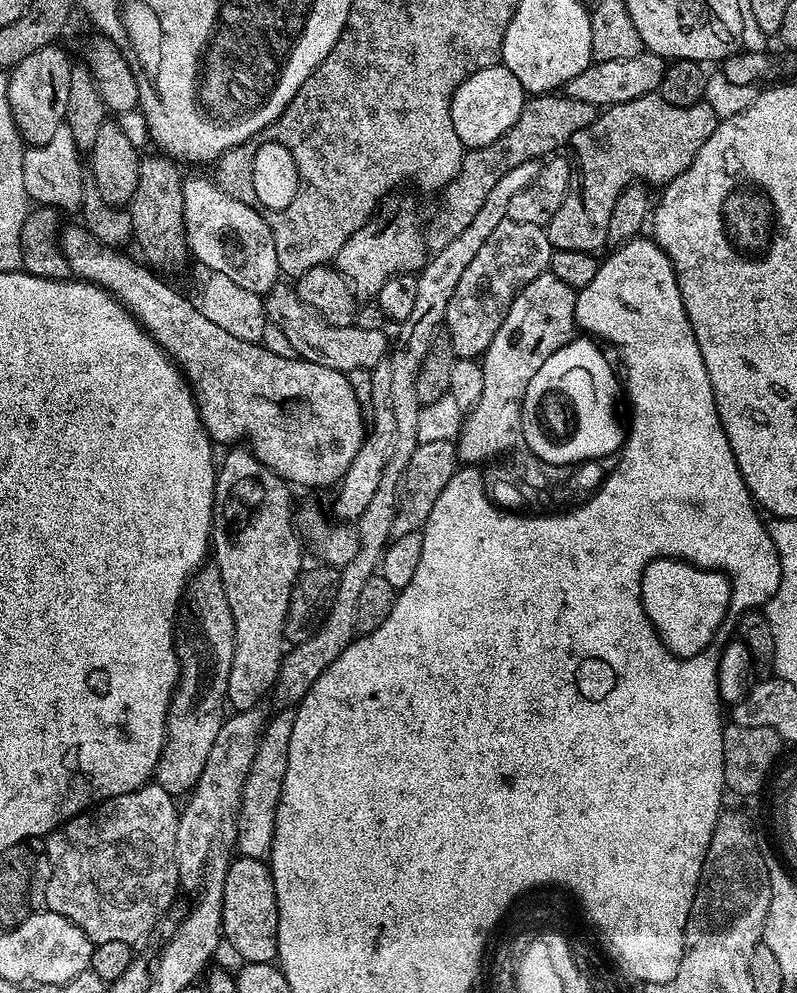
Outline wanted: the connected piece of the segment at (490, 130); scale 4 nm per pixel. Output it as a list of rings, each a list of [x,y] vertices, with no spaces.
[[[503,63],[491,64],[486,70],[477,70],[468,76],[452,99],[450,118],[454,122],[454,130],[458,130],[458,138],[464,143],[465,149],[481,148],[506,134],[514,122],[518,122],[518,114],[522,114],[522,106],[526,93],[522,82],[510,74]]]

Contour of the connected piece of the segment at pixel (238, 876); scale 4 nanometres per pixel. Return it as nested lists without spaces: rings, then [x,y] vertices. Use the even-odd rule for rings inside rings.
[[[245,856],[233,859],[222,890],[222,936],[244,964],[271,964],[277,959],[279,917],[271,867],[263,860]]]

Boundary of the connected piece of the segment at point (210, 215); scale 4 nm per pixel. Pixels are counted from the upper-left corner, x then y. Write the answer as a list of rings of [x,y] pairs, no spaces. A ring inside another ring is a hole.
[[[196,176],[183,181],[184,222],[188,247],[194,256],[204,249],[204,266],[226,274],[246,290],[266,294],[281,279],[278,250],[272,237],[273,225],[267,224],[251,203],[221,191],[211,179]],[[208,244],[207,247],[202,247]]]

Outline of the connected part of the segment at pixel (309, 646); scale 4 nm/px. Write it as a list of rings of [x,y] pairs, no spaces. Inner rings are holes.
[[[531,160],[522,162],[522,166],[514,166],[514,170],[506,170],[506,174],[502,174],[501,180],[494,185],[494,190],[486,194],[486,202],[482,202],[470,226],[466,226],[466,230],[462,230],[462,234],[458,234],[458,238],[454,238],[450,246],[435,253],[425,267],[417,273],[418,299],[414,301],[414,310],[410,313],[410,318],[402,321],[404,328],[413,328],[412,337],[402,341],[400,348],[393,347],[386,360],[386,369],[389,372],[389,402],[393,406],[397,430],[394,454],[390,462],[386,462],[386,470],[382,470],[382,482],[378,482],[378,490],[374,492],[374,498],[370,498],[370,506],[362,510],[358,521],[360,545],[353,560],[339,569],[336,596],[332,599],[332,608],[328,611],[328,617],[322,621],[320,629],[314,635],[305,636],[303,640],[293,643],[280,661],[280,669],[274,685],[274,697],[276,696],[277,702],[281,704],[279,705],[281,709],[292,710],[296,705],[301,704],[306,694],[310,694],[310,686],[314,686],[314,682],[322,678],[326,666],[330,666],[334,658],[338,658],[338,654],[342,654],[342,650],[346,650],[352,645],[352,641],[357,639],[358,594],[362,594],[362,586],[366,586],[366,582],[377,575],[380,559],[393,539],[396,507],[400,501],[400,483],[404,477],[406,462],[410,462],[410,454],[414,454],[418,443],[418,414],[422,407],[418,402],[418,370],[422,366],[424,356],[429,355],[434,344],[428,338],[428,328],[423,328],[422,325],[435,324],[440,328],[445,323],[447,306],[451,295],[454,294],[454,286],[458,286],[466,266],[470,266],[470,261],[478,254],[486,238],[494,234],[498,222],[508,219],[510,198],[514,198],[514,194],[518,194],[520,190],[526,190],[526,186],[530,186],[530,182],[538,178],[541,167],[540,160]]]

